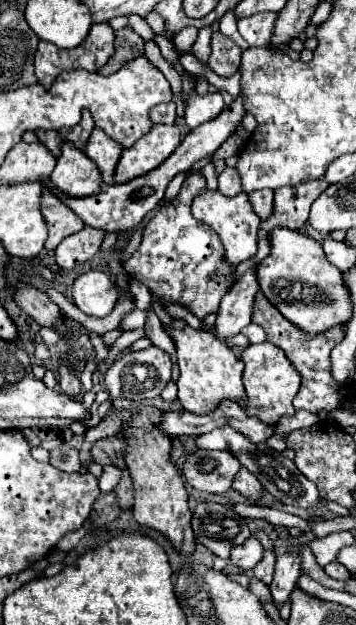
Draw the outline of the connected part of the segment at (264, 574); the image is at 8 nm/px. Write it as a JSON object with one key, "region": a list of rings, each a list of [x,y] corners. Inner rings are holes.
{"region":[[[265,551],[263,559],[255,565],[253,573],[257,579],[261,579],[265,585],[269,585],[273,579],[273,567],[275,567],[275,555],[273,555],[273,551]]]}

